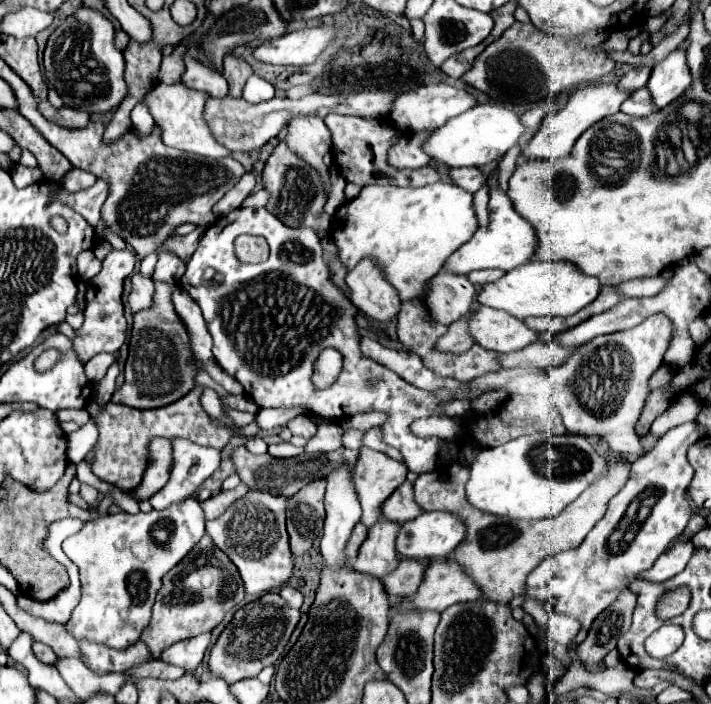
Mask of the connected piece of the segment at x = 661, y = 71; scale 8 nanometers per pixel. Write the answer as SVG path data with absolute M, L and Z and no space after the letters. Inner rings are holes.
M674 49L652 69L646 87L654 97L656 109L662 109L676 97L680 97L690 85L692 85L692 73L686 63L686 51Z

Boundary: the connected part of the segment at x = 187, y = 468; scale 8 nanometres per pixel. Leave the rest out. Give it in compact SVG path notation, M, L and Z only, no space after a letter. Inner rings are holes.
M174 441L174 469L170 481L148 501L154 509L164 509L196 493L196 489L212 477L220 467L220 451L212 447L192 445L190 441Z

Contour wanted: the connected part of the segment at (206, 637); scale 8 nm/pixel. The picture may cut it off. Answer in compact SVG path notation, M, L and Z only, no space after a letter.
M202 633L200 637L194 637L192 641L180 641L178 645L168 647L162 653L162 659L166 663L180 665L186 671L194 671L202 663L202 657L204 657L208 645L210 645L210 633Z

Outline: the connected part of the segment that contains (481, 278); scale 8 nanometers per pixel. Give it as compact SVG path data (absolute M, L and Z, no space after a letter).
M484 269L484 271L472 271L468 275L468 279L474 283L474 285L484 285L484 283L490 283L490 281L496 281L504 275L502 269Z

